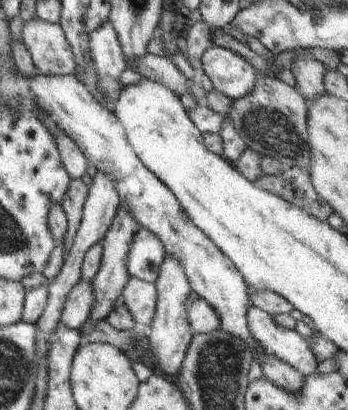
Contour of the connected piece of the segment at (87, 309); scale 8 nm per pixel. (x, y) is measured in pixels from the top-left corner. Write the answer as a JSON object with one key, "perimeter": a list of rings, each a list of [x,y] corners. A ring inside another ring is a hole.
{"perimeter":[[[84,279],[78,281],[64,301],[60,321],[71,329],[80,330],[91,316],[94,304],[93,292],[93,284],[90,281]]]}

